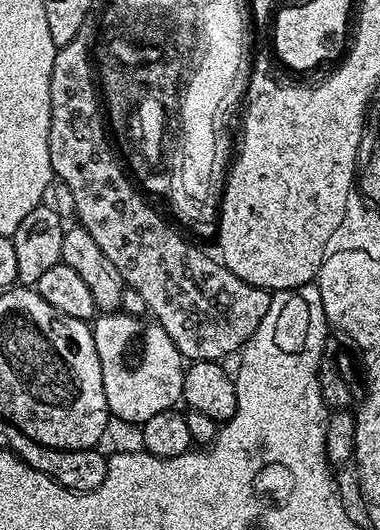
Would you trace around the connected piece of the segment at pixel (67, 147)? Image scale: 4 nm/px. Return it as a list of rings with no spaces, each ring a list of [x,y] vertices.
[[[89,22],[79,26],[79,34],[57,50],[51,66],[49,153],[54,177],[65,183],[73,199],[76,223],[95,238],[99,250],[123,274],[126,288],[136,290],[145,299],[149,316],[167,330],[182,357],[189,362],[221,362],[232,352],[240,353],[259,330],[259,322],[269,309],[270,293],[243,282],[220,259],[212,260],[203,249],[188,244],[144,200],[138,185],[127,175],[115,155],[99,103],[93,28]]]

